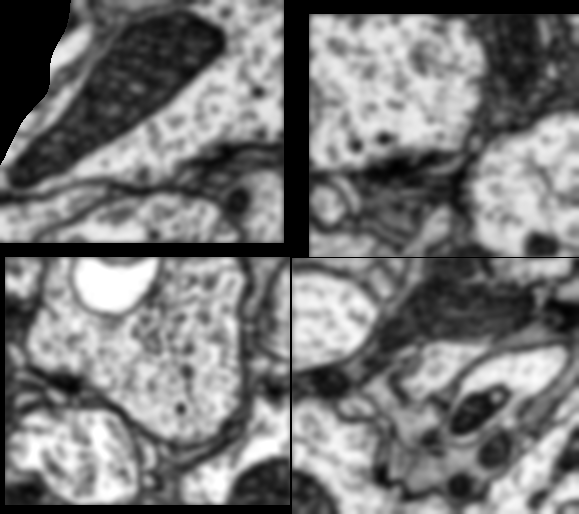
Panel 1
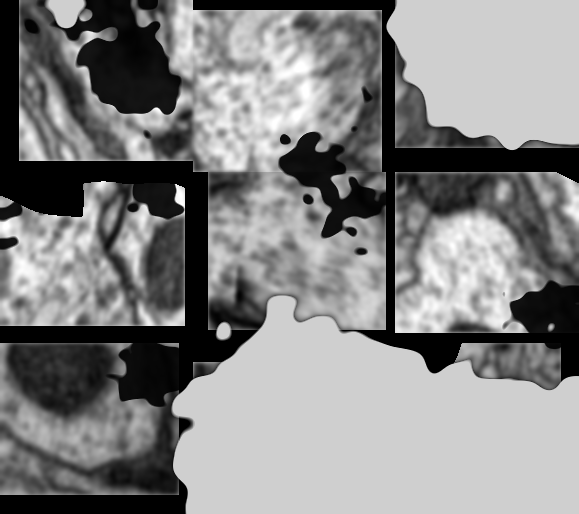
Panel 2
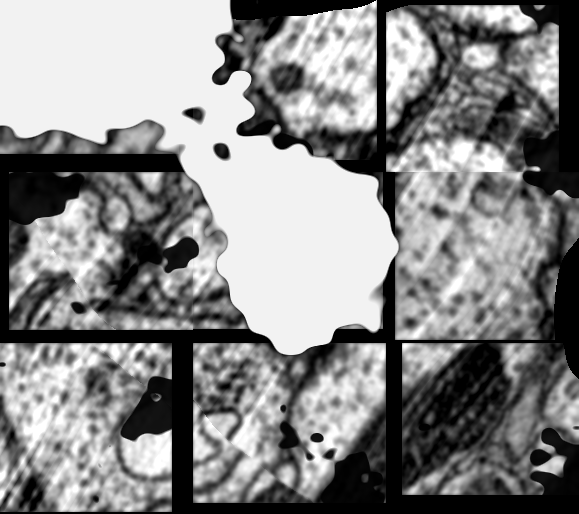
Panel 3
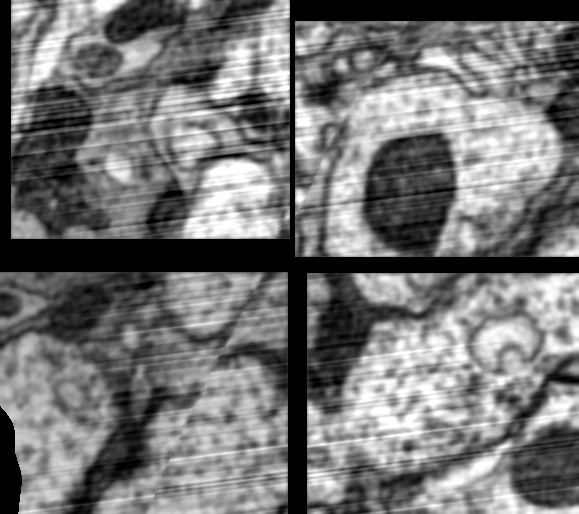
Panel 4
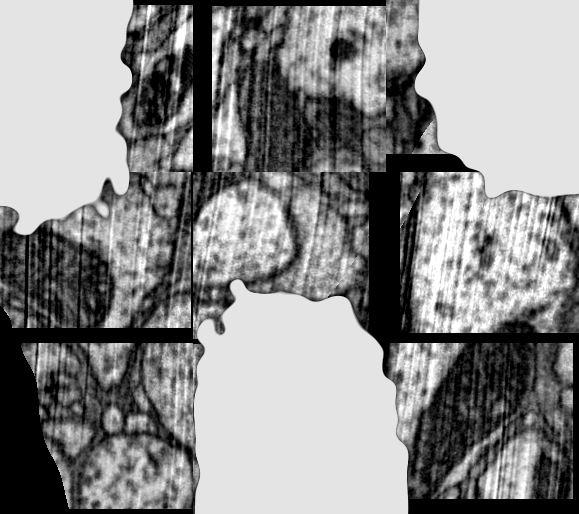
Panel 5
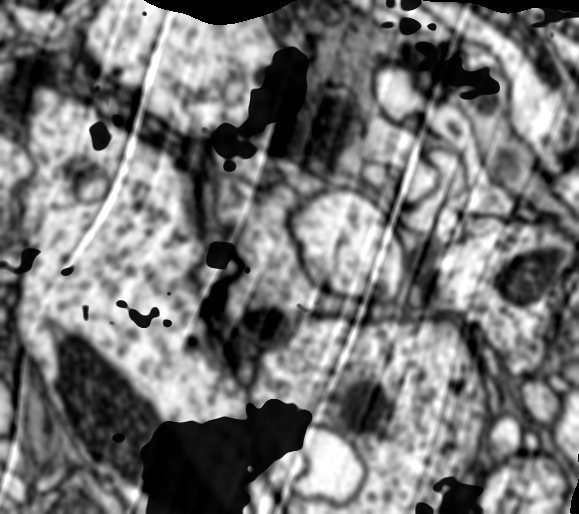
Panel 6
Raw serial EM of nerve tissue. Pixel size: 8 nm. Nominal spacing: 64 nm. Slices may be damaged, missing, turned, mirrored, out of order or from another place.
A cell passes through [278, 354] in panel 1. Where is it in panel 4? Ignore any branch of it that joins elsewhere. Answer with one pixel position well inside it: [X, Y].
[217, 276]

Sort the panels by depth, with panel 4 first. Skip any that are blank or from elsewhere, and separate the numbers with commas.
4, 2, 6, 3, 1, 5

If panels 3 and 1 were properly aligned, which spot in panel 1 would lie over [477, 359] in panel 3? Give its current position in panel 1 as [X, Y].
[213, 44]

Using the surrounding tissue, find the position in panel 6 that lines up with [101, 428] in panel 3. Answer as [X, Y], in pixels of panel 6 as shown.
[385, 459]

